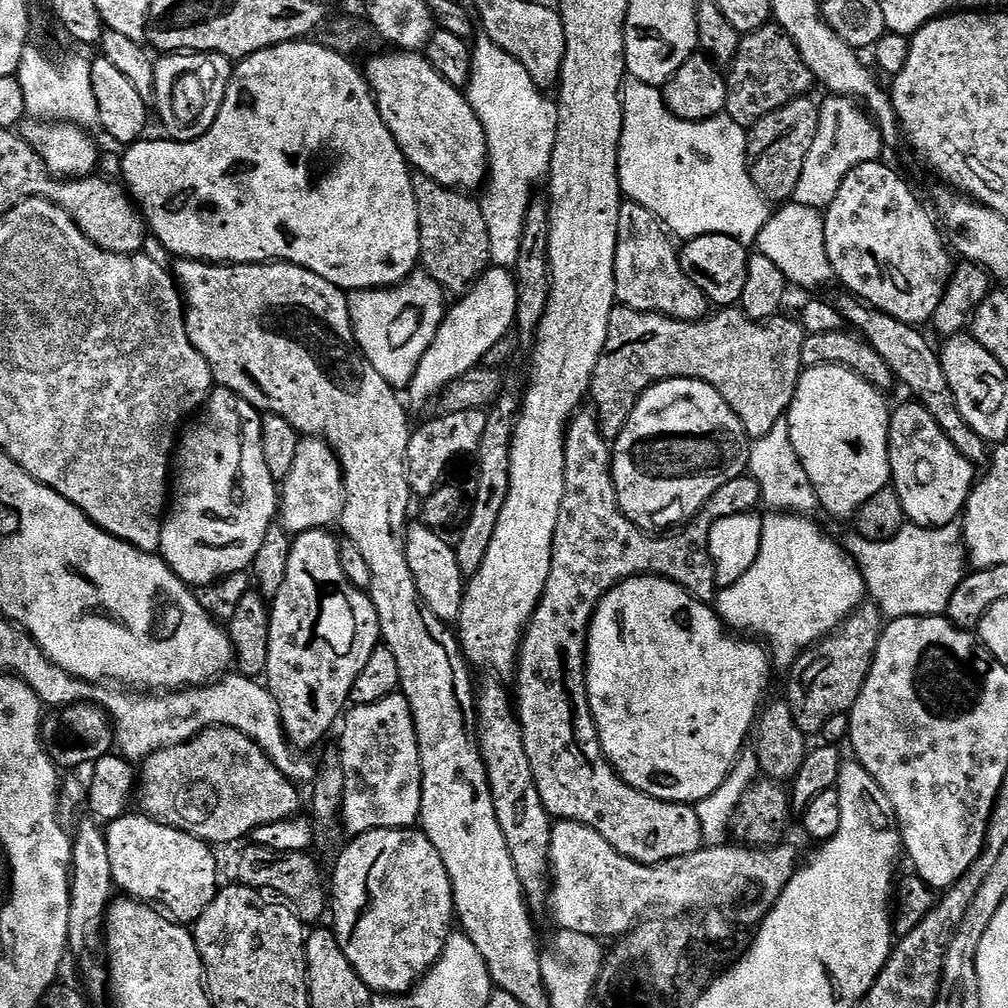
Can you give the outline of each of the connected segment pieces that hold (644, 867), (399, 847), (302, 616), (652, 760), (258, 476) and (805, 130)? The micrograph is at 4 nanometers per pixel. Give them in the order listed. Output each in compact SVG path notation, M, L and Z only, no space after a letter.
M573 820L555 821L551 832L550 854L548 855L550 863L550 876L552 879L550 886L550 910L552 908L554 916L558 922L557 925L559 925L561 929L572 930L572 932L576 932L580 936L589 936L599 940L614 940L630 931L630 929L633 928L633 926L635 926L642 917L645 917L648 913L655 911L652 910L654 908L658 908L660 910L657 911L666 914L688 914L693 910L702 910L698 908L708 908L707 910L731 910L730 908L734 907L736 904L736 883L738 883L739 880L745 880L745 882L748 884L756 884L756 901L754 901L752 904L752 916L754 918L753 921L762 921L768 916L769 910L772 909L776 899L779 898L779 896L782 894L782 890L788 885L788 880L792 877L792 873L797 867L798 859L796 860L796 852L790 845L788 845L788 842L781 842L773 847L765 848L760 851L753 850L748 846L735 846L736 848L728 847L729 846L702 846L694 854L679 856L678 858L667 860L661 864L642 864L634 862L632 859L628 859L624 855L618 854L618 852L614 850L614 848L610 846L608 842L606 842L606 838L602 838L602 836L592 827L588 827L582 823L576 823Z
M415 827L379 828L378 830L364 832L360 836L352 836L349 841L349 844L341 850L340 857L336 860L336 869L332 872L332 888L330 884L330 920L332 916L333 922L331 921L331 923L334 925L338 942L342 946L342 954L346 954L346 958L350 958L350 966L354 966L358 978L362 978L362 982L366 982L366 986L371 988L373 993L389 996L407 994L416 987L420 979L434 966L434 962L442 954L448 937L453 931L454 905L452 902L450 874L446 874L442 854L438 854L438 850L434 850L434 842L430 842L430 838L426 838L426 834Z
M315 528L293 539L286 580L270 602L270 662L266 687L271 690L274 702L278 702L284 733L297 750L312 750L308 748L314 747L332 727L337 727L342 713L349 707L354 678L358 678L362 666L366 666L370 654L374 654L382 642L378 610L374 610L367 591L355 588L346 574L342 574L342 562L338 562L340 540L332 534Z
M631 576L616 584L600 599L600 604L592 616L592 624L588 627L588 655L586 671L588 673L588 705L598 730L600 745L604 756L611 762L613 768L631 788L650 794L666 802L697 805L700 801L710 798L722 786L745 751L744 743L749 743L758 709L765 699L764 686L770 668L770 652L763 643L752 638L741 638L726 627L723 620L716 615L716 609L711 603L699 600L690 595L682 586L664 576Z
M219 386L213 387L204 407L195 413L194 419L178 436L178 447L174 452L174 495L171 497L170 507L167 509L163 519L164 525L162 526L162 542L160 543L159 555L172 567L174 575L184 584L189 586L214 584L223 576L229 576L235 572L248 572L251 569L254 562L254 554L258 554L262 541L266 538L266 530L270 530L274 526L277 516L278 482L270 474L270 469L266 467L266 454L262 454L261 413L253 404L246 402L246 398L234 394L230 389Z
M812 98L791 100L778 110L766 114L748 132L748 169L764 199L769 202L788 202L795 197L806 154L814 142L820 121L820 104Z

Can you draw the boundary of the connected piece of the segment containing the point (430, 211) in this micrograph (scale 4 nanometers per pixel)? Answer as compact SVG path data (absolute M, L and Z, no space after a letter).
M416 172L413 175L412 189L416 199L418 222L420 223L420 255L423 271L430 276L435 276L445 293L463 294L467 292L479 276L489 268L492 259L490 230L486 230L486 218L480 209L481 201L479 199L471 200L468 197L471 195L467 191L447 188L421 172Z

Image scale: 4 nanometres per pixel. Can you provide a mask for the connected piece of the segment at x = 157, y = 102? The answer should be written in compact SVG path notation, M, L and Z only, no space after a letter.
M216 52L164 54L155 61L154 112L178 140L196 140L218 118L228 83L232 77L233 61Z

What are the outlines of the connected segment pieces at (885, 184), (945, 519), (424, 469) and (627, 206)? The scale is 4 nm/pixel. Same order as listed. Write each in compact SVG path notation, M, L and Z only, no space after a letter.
M884 162L863 164L850 170L834 202L824 212L826 254L835 279L840 279L844 283L841 285L853 296L865 300L871 308L890 314L890 318L917 326L927 325L934 310L938 310L938 302L950 275L950 252L945 237L933 213L929 209L928 212L912 193L911 186L894 169L887 168Z
M915 402L893 407L888 418L888 461L890 462L891 487L895 488L902 502L905 521L920 528L941 528L953 523L963 513L964 504L972 493L976 476L974 465L946 438L946 434L924 407Z
M482 408L444 412L439 415L426 421L420 429L417 427L408 443L408 484L416 498L425 498L443 485L448 467L459 456L464 456L467 452L479 453L482 433L486 430L488 413Z
M631 202L620 205L618 218L618 246L614 258L614 282L616 283L616 299L625 308L633 308L639 312L657 312L660 316L669 316L675 320L703 320L710 312L710 301L686 274L680 265L680 254L673 237L669 235L663 224L657 220L650 210Z

